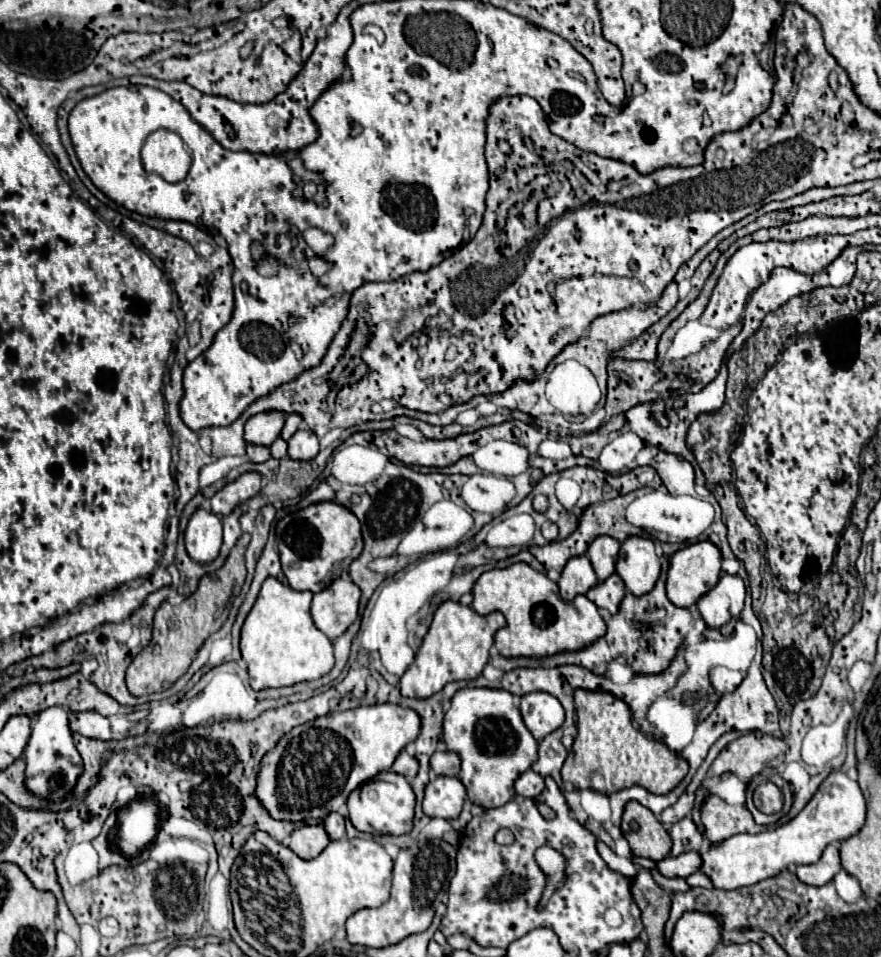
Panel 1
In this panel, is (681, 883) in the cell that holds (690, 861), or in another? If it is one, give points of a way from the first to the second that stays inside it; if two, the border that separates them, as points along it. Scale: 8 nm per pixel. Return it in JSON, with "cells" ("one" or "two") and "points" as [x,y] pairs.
{"cells":"two","points":[[658,869],[658,871],[661,872],[663,876],[686,878]]}

